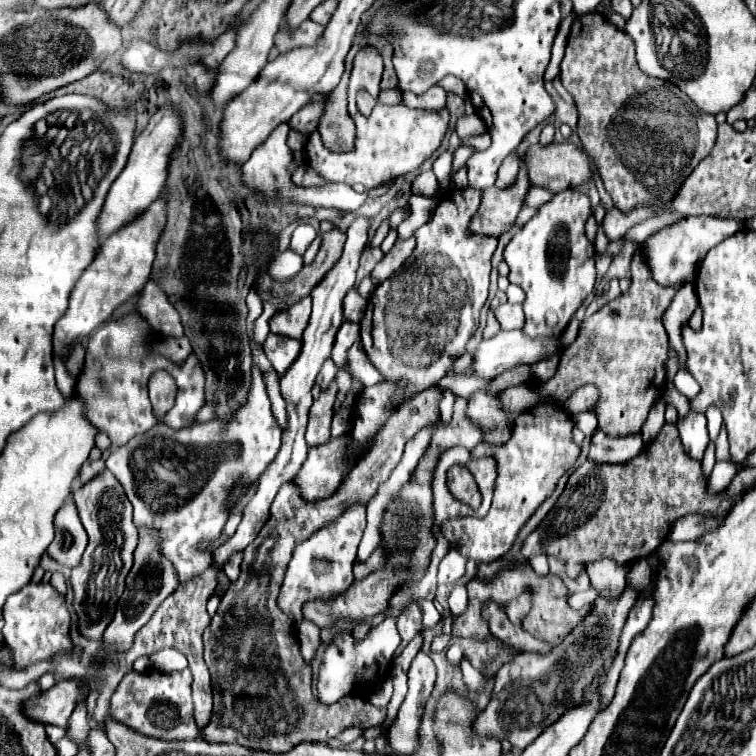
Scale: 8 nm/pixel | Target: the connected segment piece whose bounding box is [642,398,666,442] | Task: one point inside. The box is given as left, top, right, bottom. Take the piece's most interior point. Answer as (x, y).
(655, 421)

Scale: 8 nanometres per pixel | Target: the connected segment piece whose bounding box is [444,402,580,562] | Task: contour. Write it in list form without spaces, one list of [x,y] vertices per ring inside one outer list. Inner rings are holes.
[[[544,402],[522,414],[516,422],[512,438],[506,446],[478,446],[472,450],[474,458],[492,456],[496,460],[496,483],[488,516],[458,516],[446,522],[444,536],[454,550],[474,562],[494,562],[502,558],[514,544],[520,528],[534,514],[534,510],[554,492],[560,476],[574,466],[580,448],[572,442],[572,418],[554,402]]]

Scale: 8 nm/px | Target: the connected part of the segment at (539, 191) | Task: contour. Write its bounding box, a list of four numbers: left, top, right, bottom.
[526,186,554,208]

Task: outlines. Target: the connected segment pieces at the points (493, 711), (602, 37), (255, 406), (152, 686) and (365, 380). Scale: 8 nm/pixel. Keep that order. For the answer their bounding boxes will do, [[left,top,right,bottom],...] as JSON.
[[474,588,638,752],[562,12,716,212],[106,370,282,582],[110,670,198,740],[350,340,384,386]]

